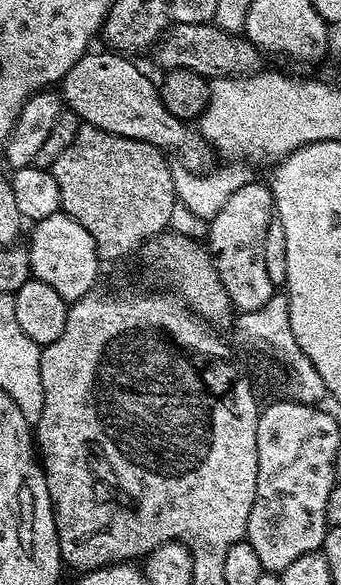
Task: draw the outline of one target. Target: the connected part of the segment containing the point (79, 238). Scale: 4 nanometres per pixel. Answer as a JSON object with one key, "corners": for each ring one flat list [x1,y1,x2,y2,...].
{"corners":[[56,213,33,223,28,241,30,272,44,284,49,284,67,304,80,300,95,289,100,259,96,252,96,240,88,236,87,230,76,224,64,213]]}

